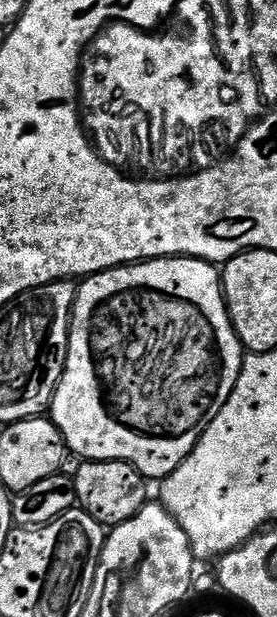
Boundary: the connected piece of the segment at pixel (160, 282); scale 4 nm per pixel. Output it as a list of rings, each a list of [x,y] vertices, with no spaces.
[[[171,257],[169,259],[147,259],[140,263],[131,263],[125,267],[114,267],[110,271],[102,271],[99,275],[92,275],[81,280],[80,286],[77,288],[74,297],[74,308],[70,314],[70,340],[68,341],[68,353],[66,354],[66,368],[62,374],[61,381],[58,382],[58,388],[54,394],[48,408],[49,414],[57,425],[58,431],[62,435],[62,440],[69,450],[82,456],[83,460],[91,459],[115,459],[116,461],[124,461],[131,463],[141,475],[148,481],[161,481],[168,478],[173,471],[188,457],[188,453],[192,453],[192,449],[200,441],[200,437],[204,433],[204,429],[208,429],[208,425],[212,421],[212,417],[216,417],[216,413],[220,413],[220,409],[224,409],[224,401],[228,401],[228,397],[232,397],[232,389],[236,389],[236,377],[240,377],[240,369],[244,358],[244,348],[238,339],[238,334],[234,331],[234,326],[230,320],[230,314],[226,308],[226,296],[222,293],[222,276],[219,268],[213,263],[208,263],[204,259],[192,259],[189,257]]]

